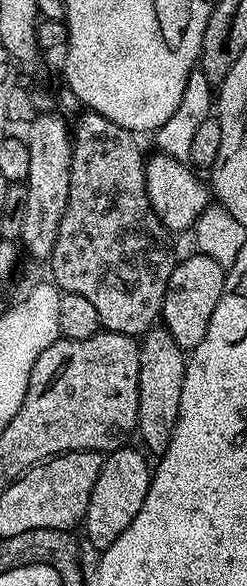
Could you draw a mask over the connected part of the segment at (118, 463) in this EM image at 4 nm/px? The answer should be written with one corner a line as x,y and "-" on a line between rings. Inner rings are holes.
118,446
108,453
101,461
99,478
95,478
95,486
91,490
91,498
87,502
87,510
83,521
85,536
97,547
104,550
131,526
135,514
143,506
143,498
147,498
151,464
148,464
146,453
133,448

